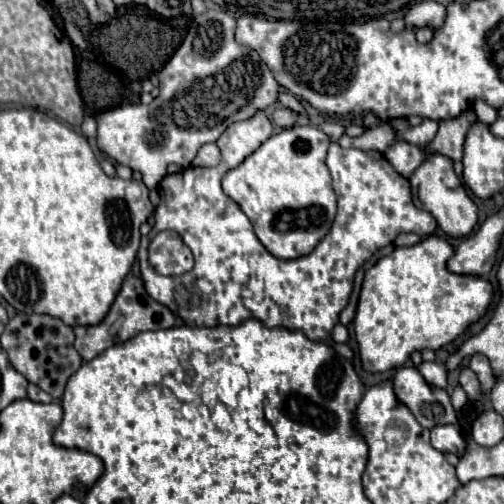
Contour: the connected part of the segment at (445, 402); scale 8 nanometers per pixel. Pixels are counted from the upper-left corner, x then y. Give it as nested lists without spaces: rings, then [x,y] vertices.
[[[416,367],[398,369],[390,381],[398,401],[412,411],[422,427],[432,429],[436,425],[456,423],[456,413],[450,405],[448,393],[428,385]]]

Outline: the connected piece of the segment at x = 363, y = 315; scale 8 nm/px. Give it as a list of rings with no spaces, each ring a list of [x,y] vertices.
[[[430,235],[412,247],[396,247],[390,255],[378,259],[378,263],[366,271],[356,315],[352,321],[358,343],[358,355],[364,371],[384,373],[404,365],[414,351],[438,351],[440,347],[454,341],[480,315],[486,313],[492,301],[492,285],[482,277],[450,273],[446,269],[446,259],[450,257],[452,245],[446,239]]]

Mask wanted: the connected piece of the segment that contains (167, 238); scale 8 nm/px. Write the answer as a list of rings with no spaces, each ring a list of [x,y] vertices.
[[[162,231],[152,239],[150,261],[160,275],[182,275],[194,265],[190,249],[174,231]]]

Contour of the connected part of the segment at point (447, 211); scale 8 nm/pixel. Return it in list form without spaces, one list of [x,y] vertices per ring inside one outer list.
[[[432,155],[428,157],[410,177],[410,185],[412,185],[412,199],[414,205],[428,211],[436,221],[438,227],[454,239],[462,239],[466,235],[470,235],[478,223],[478,207],[476,203],[468,197],[462,181],[456,177],[454,169],[452,169],[452,159],[444,157],[444,155]]]

